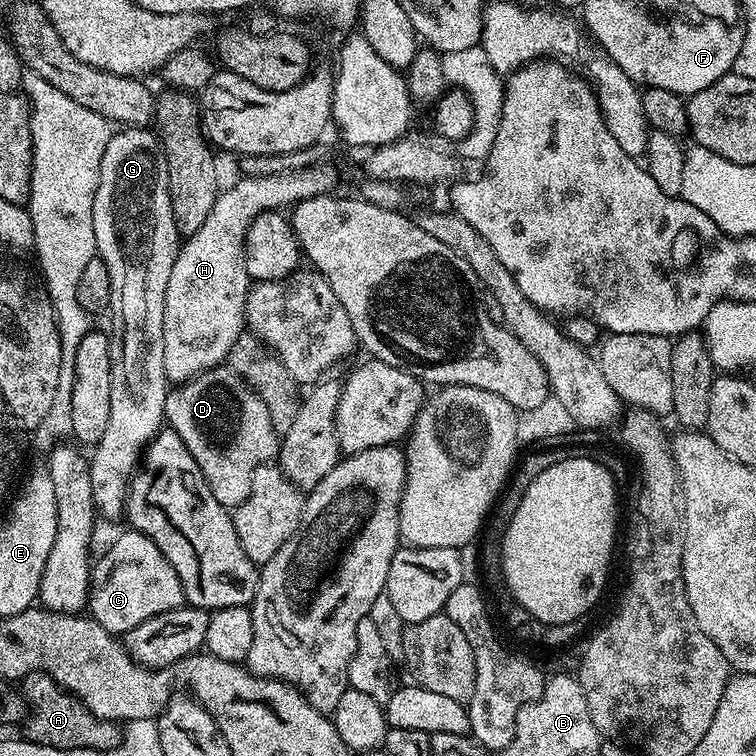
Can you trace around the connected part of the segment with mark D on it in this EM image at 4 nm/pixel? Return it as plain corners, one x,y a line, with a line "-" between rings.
217,366
200,372
197,376
193,376
191,380
185,380
177,383
171,389
166,398
166,406
164,407
164,418
167,427
172,428
184,442
186,448
190,450
190,454
194,454
194,462
198,462
198,466
202,470
202,474
206,478
206,482
210,486
210,490
214,494
214,498
218,498
218,502
222,502
222,506
229,510
234,510
242,502
246,502
250,498
250,486
254,478
254,470
258,470
258,466
275,461
278,456
278,433
276,427
272,424
270,418
270,410
266,408
266,402
262,402
262,398
256,393
245,380
235,372
233,368
227,366

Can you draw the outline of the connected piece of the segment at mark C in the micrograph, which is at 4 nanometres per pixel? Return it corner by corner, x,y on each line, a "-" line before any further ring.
127,530
104,552
104,557
95,561
90,585
90,615
108,632
123,634
134,630
146,618
154,618
163,612
169,612
185,603
184,587
166,554
158,550
158,546
146,534
135,530

